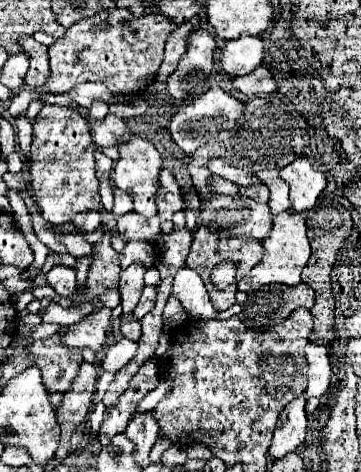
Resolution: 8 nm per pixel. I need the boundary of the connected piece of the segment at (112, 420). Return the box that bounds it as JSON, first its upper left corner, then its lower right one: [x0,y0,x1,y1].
[98,389,152,445]

